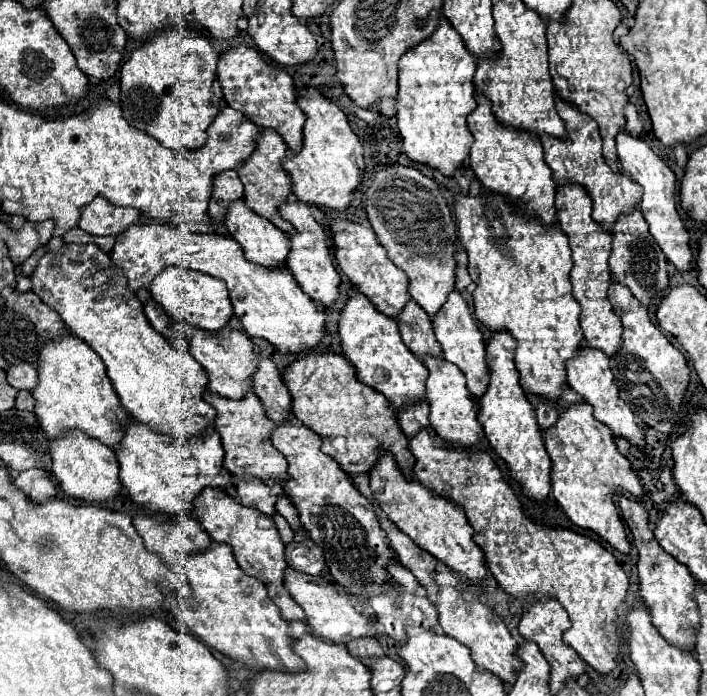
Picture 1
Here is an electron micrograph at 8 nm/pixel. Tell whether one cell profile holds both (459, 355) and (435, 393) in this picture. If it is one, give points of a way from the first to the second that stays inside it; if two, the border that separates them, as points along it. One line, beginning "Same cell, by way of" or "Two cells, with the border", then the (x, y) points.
Two cells, with the border (443, 357), (446, 361), (457, 365), (460, 371), (464, 373), (468, 389), (472, 395), (475, 395), (476, 399)

